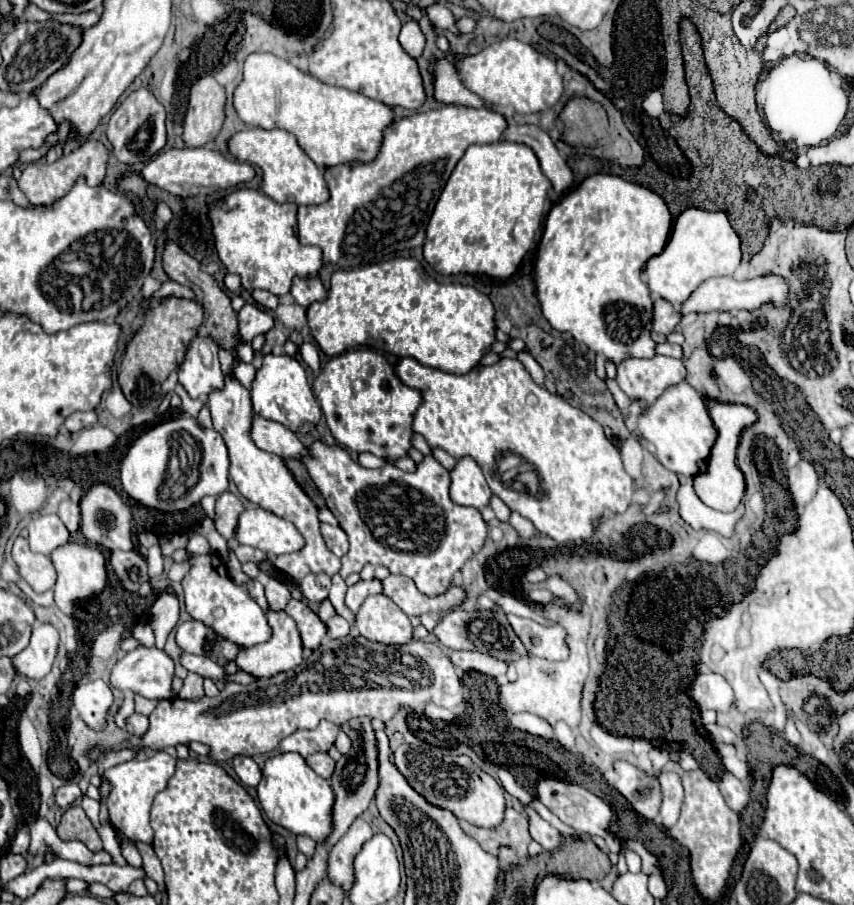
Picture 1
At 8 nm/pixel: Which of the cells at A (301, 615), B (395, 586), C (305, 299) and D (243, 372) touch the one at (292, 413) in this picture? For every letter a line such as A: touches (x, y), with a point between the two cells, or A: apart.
A: apart
B: apart
C: apart
D: touches (254, 379)

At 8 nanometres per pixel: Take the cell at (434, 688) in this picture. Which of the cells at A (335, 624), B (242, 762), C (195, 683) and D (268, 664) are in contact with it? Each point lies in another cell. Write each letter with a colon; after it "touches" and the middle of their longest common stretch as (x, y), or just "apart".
A: touches (336, 638)
B: touches (241, 755)
C: touches (189, 699)
D: touches (281, 671)

